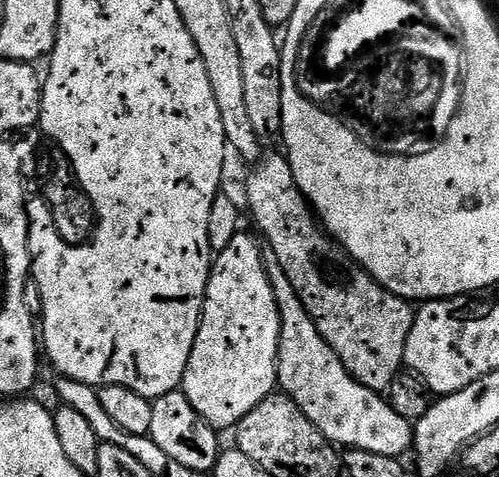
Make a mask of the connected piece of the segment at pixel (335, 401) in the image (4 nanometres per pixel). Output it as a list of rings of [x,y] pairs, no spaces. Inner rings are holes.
[[[266,249],[263,254],[265,271],[275,292],[279,308],[281,331],[277,349],[277,386],[323,432],[328,442],[338,448],[379,452],[379,456],[404,459],[413,448],[414,423],[403,420],[395,408],[378,391],[367,388],[350,376],[339,356],[329,347],[327,340],[315,328],[299,292],[291,288],[287,272],[279,264],[275,252]]]

